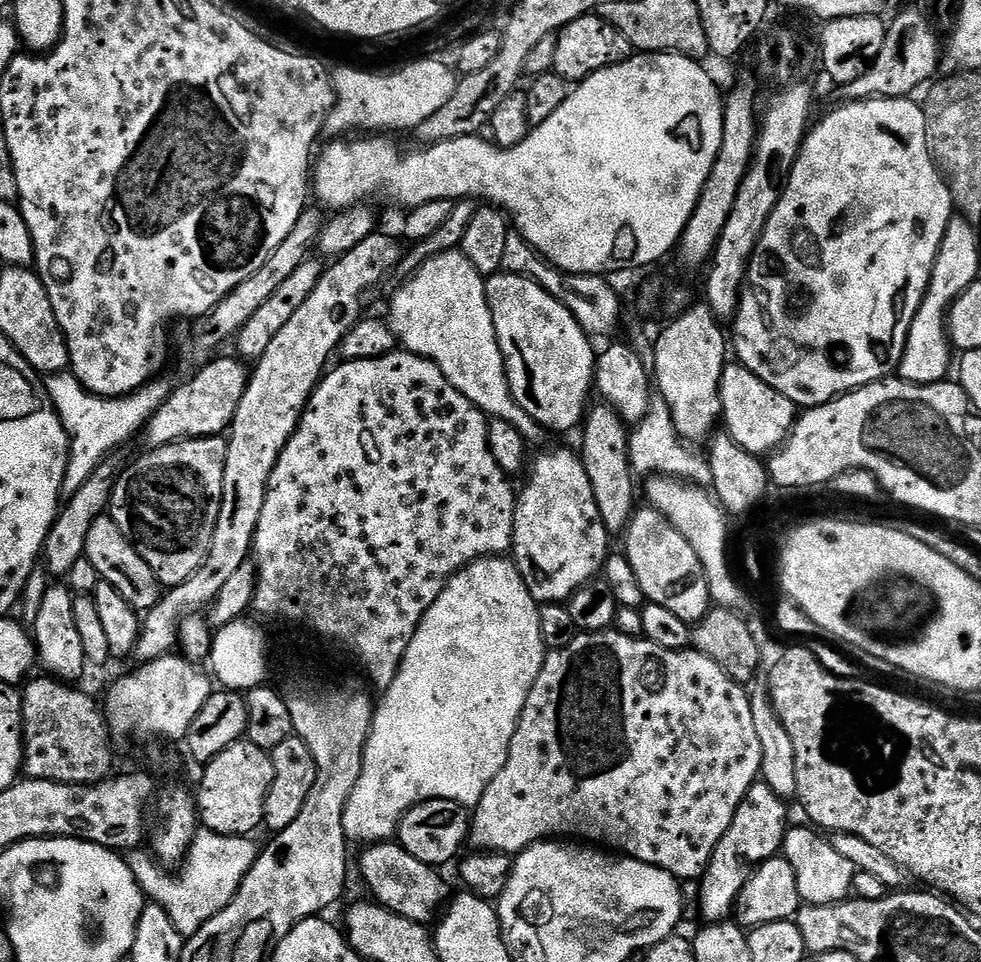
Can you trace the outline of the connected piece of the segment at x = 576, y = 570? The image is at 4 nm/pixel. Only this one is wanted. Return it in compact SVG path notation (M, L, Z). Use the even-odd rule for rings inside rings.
M552 448L542 453L533 464L531 461L526 472L528 481L516 497L510 556L526 582L526 590L530 590L539 605L567 602L582 585L593 583L601 575L604 561L610 555L610 533L602 522L602 514L598 514L583 459L573 449L572 452L568 448Z

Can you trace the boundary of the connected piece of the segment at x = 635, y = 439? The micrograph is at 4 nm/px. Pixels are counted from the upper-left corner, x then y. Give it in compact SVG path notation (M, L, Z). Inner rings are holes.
M659 394L653 395L647 414L635 425L629 433L628 460L633 473L645 476L662 475L692 483L697 487L709 487L712 482L712 471L707 459L692 452L689 445L680 439L670 408Z

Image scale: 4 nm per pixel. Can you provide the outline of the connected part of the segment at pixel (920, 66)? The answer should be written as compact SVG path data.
M909 6L905 12L900 12L893 18L892 24L887 25L882 42L882 50L878 58L869 64L861 76L854 78L854 82L843 85L843 99L874 100L877 96L902 96L905 98L913 95L915 88L920 88L932 75L936 68L942 64L942 40L936 37L932 29L933 21L925 16L919 8Z

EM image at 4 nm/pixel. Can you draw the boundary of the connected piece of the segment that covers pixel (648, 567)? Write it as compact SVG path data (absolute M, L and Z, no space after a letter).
M651 506L633 512L632 521L622 539L623 555L628 557L638 578L638 586L642 586L645 597L651 603L666 606L670 614L678 614L678 618L689 622L701 620L708 613L710 597L702 562L698 562L694 546L690 546L690 542L678 534L676 527L661 512Z

